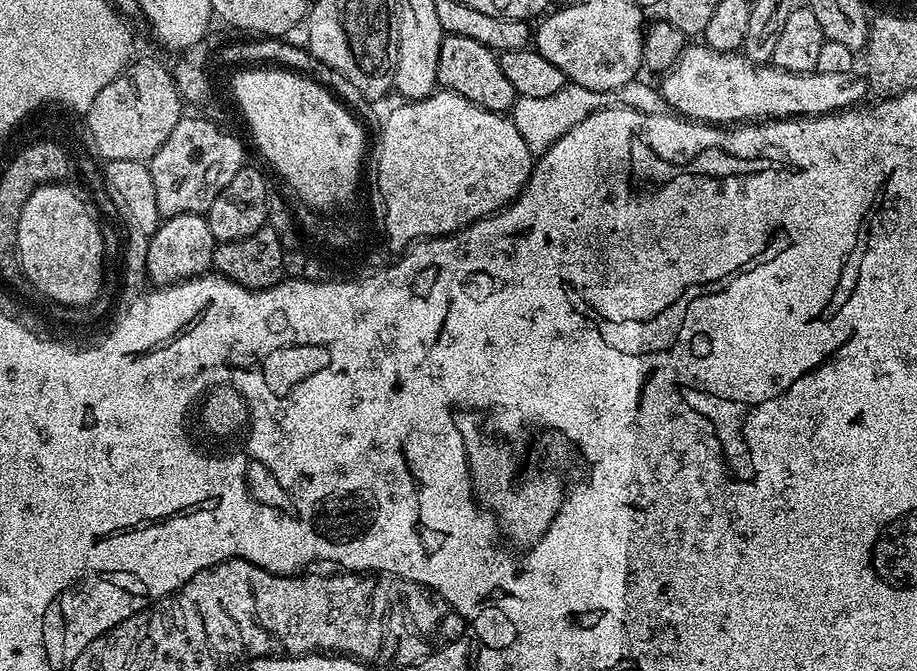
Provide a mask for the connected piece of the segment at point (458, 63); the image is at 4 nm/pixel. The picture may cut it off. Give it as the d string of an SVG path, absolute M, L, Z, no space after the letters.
M445 35L442 50L438 50L436 83L443 91L458 94L491 112L511 113L518 99L514 86L502 74L499 55L482 46L482 42L474 42L474 38Z

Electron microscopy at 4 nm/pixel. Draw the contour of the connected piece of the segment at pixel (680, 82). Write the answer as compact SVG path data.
M692 42L671 72L662 77L658 90L665 103L683 117L714 126L736 126L741 122L764 122L775 118L826 116L861 103L870 85L859 71L846 74L787 72L775 66L761 66L743 54L719 52L703 42Z

